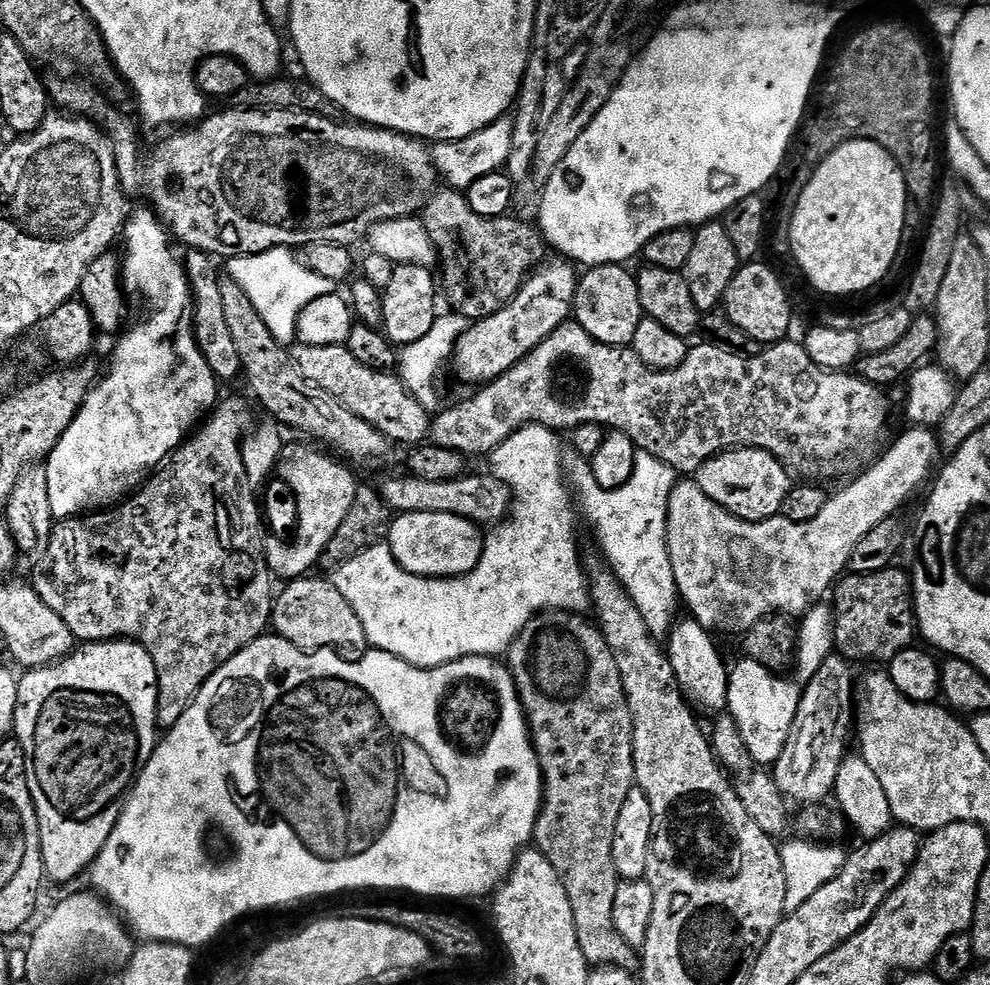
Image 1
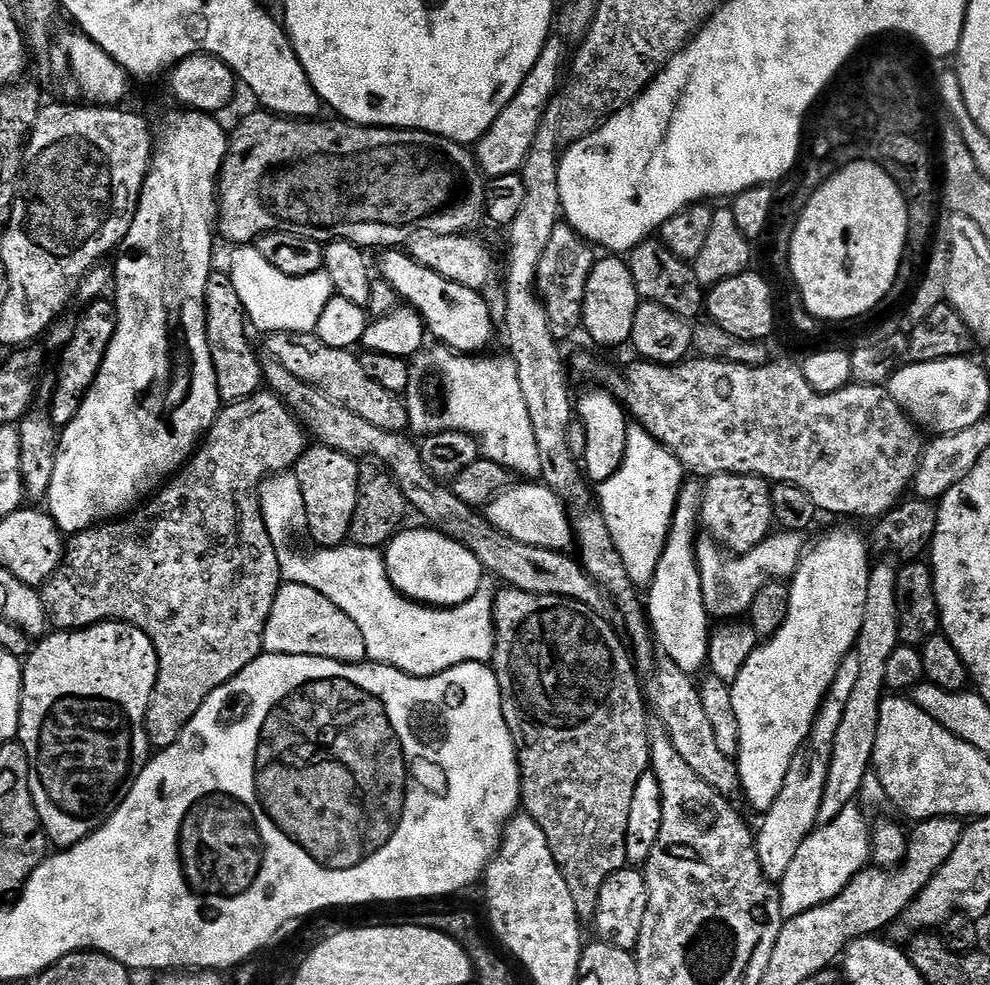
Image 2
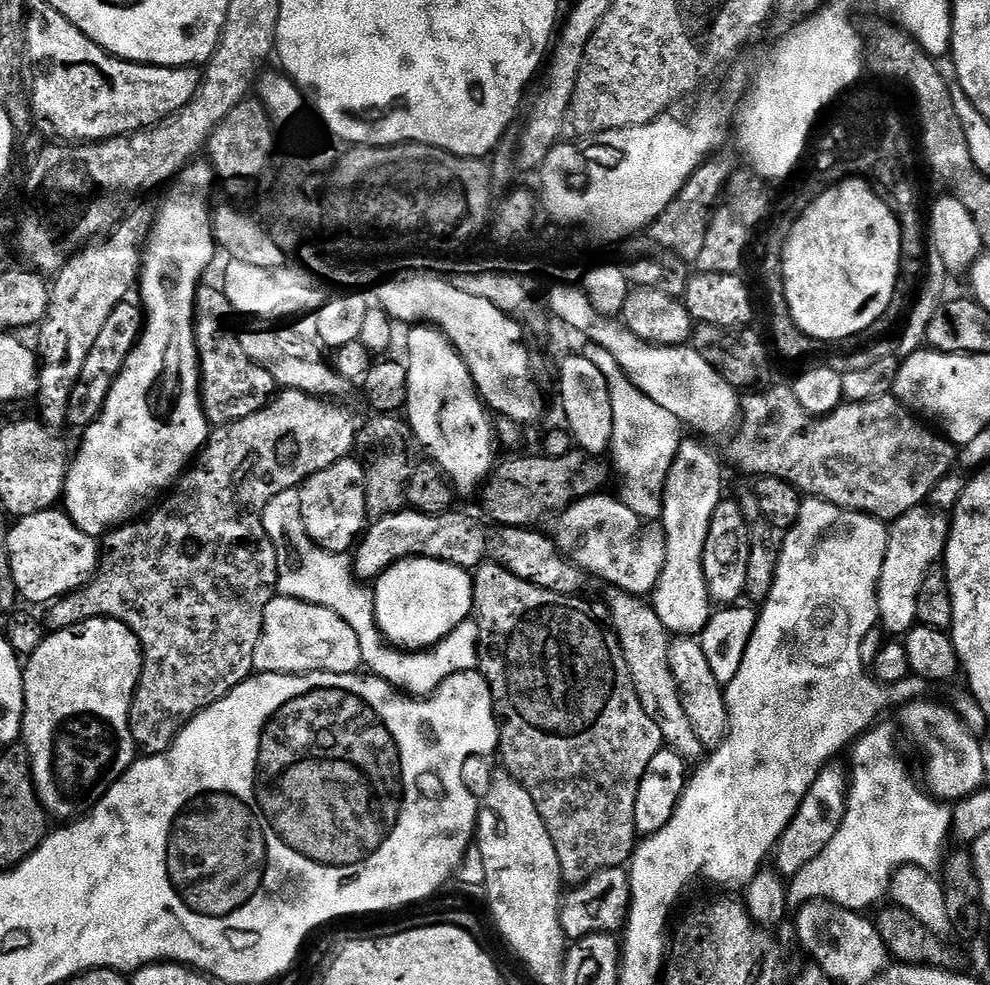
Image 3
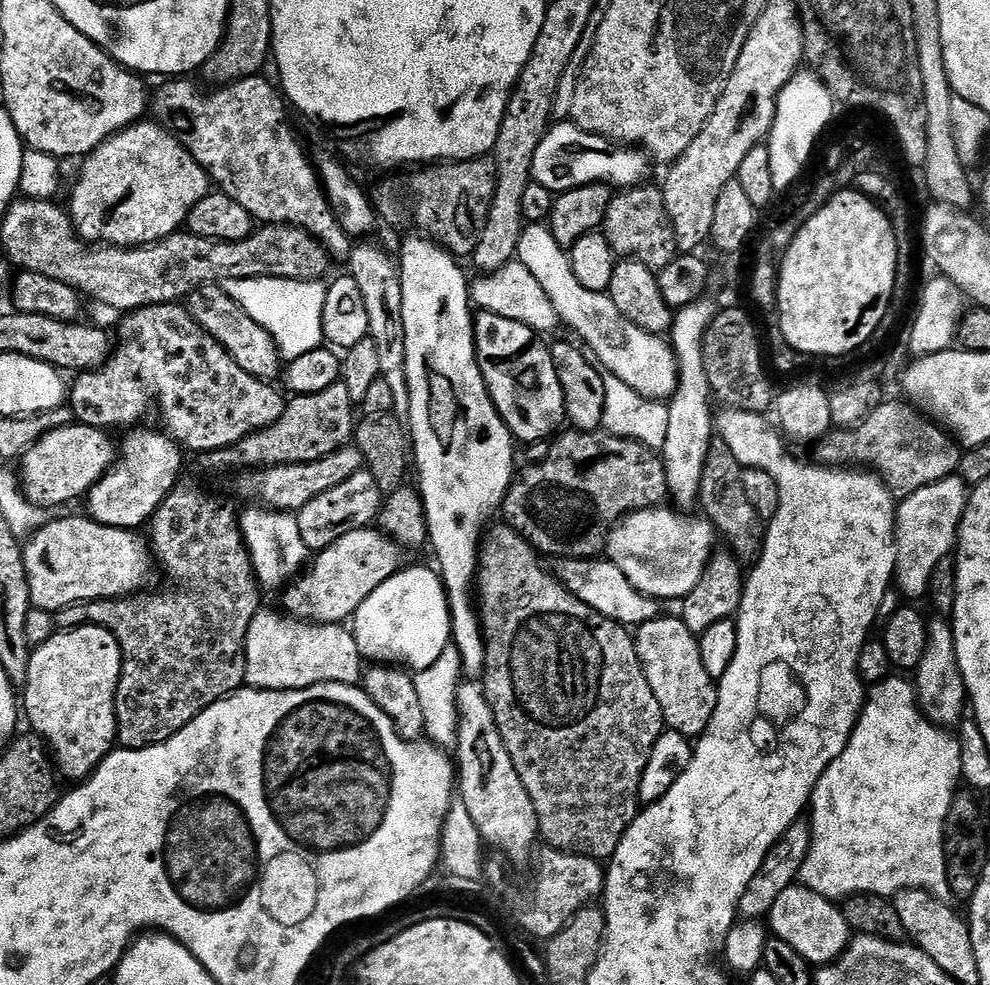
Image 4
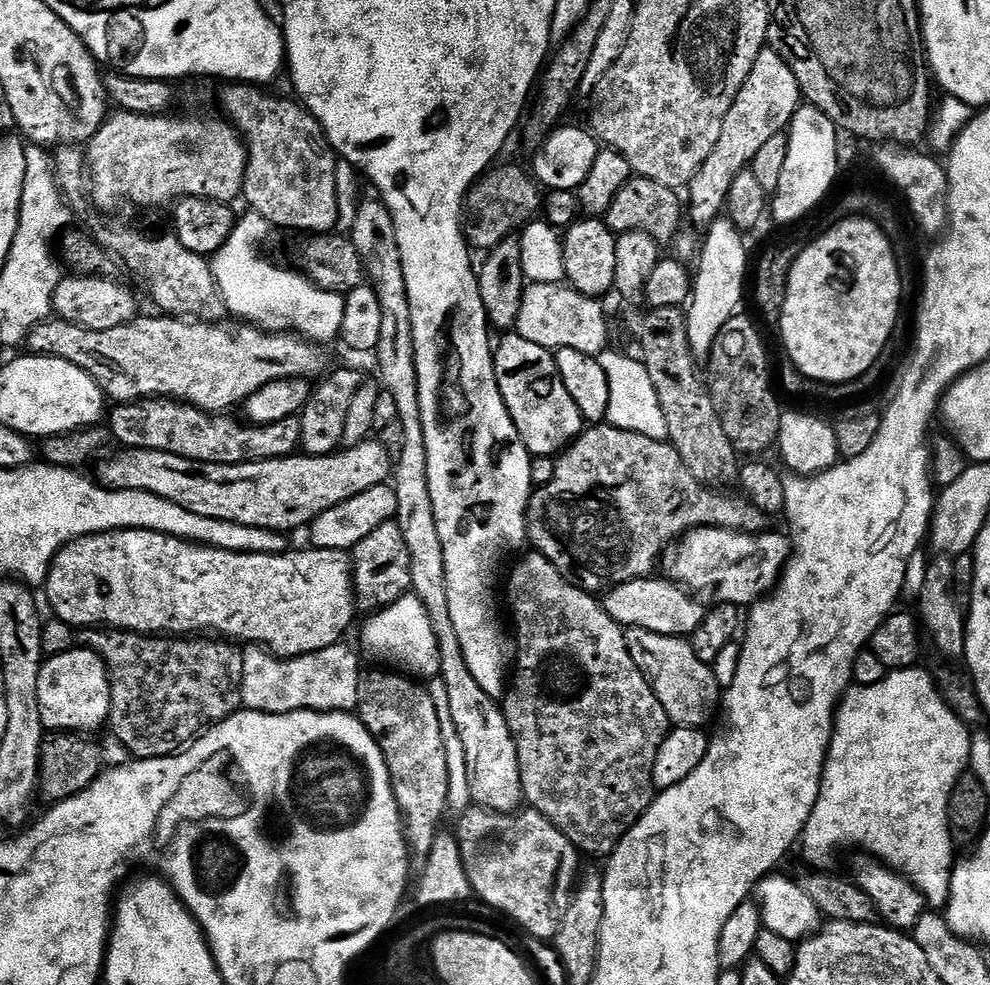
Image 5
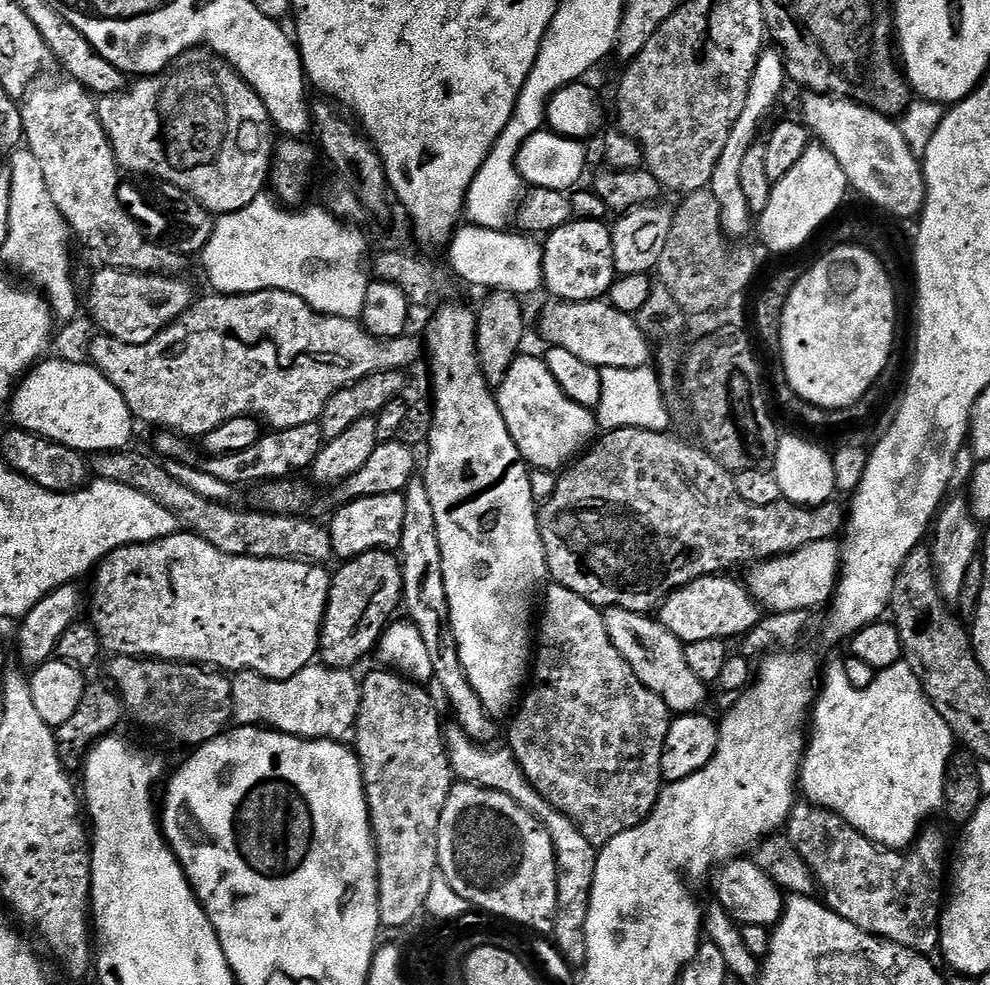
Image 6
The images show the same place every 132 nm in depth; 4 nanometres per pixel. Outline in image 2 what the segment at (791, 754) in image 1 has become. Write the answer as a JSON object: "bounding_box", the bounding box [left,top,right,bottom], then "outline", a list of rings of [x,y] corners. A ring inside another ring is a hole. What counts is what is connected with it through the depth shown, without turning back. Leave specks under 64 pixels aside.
{"bounding_box":[756,650,859,882],"outline":[[[855,650],[848,652],[842,660],[842,666],[838,668],[831,690],[828,691],[822,706],[819,708],[803,747],[794,756],[794,761],[787,771],[783,788],[775,799],[774,806],[768,808],[763,815],[760,830],[756,832],[756,849],[758,850],[759,865],[768,880],[779,882],[794,862],[798,849],[802,842],[815,831],[819,820],[818,810],[821,808],[822,795],[826,786],[826,775],[829,774],[830,756],[833,753],[834,737],[838,734],[839,723],[842,722],[843,711],[846,710],[847,699],[854,690],[859,677],[859,659]]]}

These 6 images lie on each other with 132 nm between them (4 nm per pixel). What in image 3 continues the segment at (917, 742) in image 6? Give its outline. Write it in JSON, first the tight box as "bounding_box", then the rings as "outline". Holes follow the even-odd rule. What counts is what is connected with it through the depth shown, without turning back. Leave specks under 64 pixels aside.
{"bounding_box":[787,723,953,910],"outline":[[[877,723],[868,729],[855,744],[851,745],[852,764],[850,763],[850,783],[848,785],[848,809],[842,818],[842,826],[838,826],[838,834],[834,834],[834,838],[830,838],[830,846],[826,846],[826,850],[822,850],[822,854],[818,854],[818,858],[814,858],[814,862],[810,862],[806,866],[802,866],[802,870],[798,870],[796,876],[791,877],[787,881],[787,896],[789,909],[799,910],[806,904],[811,904],[813,900],[827,900],[830,904],[837,904],[840,908],[850,908],[853,910],[868,910],[871,904],[879,905],[880,899],[889,895],[892,887],[892,875],[899,870],[905,868],[908,864],[915,864],[917,868],[927,868],[936,870],[941,867],[942,861],[945,859],[944,843],[949,843],[950,833],[952,830],[953,809],[947,803],[941,802],[935,796],[929,794],[923,787],[916,785],[916,780],[912,777],[912,772],[908,769],[908,764],[904,761],[904,756],[900,753],[900,744],[896,741],[896,732],[898,736],[898,728],[895,723],[884,724]]]}

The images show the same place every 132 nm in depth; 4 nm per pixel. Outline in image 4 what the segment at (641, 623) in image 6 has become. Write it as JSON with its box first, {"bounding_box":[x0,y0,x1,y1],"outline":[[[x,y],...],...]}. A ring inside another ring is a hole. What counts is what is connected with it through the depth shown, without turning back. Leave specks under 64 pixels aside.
{"bounding_box":[634,614,717,738],"outline":[[[661,614],[655,620],[639,625],[634,639],[644,677],[658,698],[658,706],[669,729],[689,738],[699,738],[708,729],[716,709],[717,681],[710,678],[702,666],[702,654],[697,633],[685,626],[683,619]]]}

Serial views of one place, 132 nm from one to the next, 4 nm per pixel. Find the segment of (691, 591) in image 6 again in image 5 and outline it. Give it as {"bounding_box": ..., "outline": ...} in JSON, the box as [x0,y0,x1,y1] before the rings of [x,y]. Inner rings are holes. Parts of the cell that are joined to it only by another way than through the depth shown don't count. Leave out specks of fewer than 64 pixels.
{"bounding_box":[602,579,706,637],"outline":[[[656,579],[631,580],[625,584],[609,587],[608,597],[603,597],[602,600],[604,609],[610,614],[610,618],[614,618],[617,624],[625,629],[641,628],[650,630],[654,634],[691,637],[692,633],[698,630],[698,626],[702,626],[706,611],[705,605],[687,588],[671,579]]]}

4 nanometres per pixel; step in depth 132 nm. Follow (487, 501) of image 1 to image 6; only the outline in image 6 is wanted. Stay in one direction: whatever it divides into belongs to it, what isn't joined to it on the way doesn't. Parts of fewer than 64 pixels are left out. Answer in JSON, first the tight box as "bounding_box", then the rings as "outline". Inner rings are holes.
{"bounding_box":[746,539,842,613],"outline":[[[835,539],[810,542],[783,556],[773,556],[771,559],[751,565],[747,569],[746,587],[765,613],[811,613],[812,608],[823,609],[836,593],[841,563],[842,548]]]}

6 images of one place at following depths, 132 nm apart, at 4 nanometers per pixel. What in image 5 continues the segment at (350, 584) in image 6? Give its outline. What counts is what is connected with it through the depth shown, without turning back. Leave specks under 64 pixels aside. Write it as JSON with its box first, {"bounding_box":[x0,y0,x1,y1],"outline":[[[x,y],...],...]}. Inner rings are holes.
{"bounding_box":[351,519,412,614],"outline":[[[390,519],[378,530],[373,530],[351,549],[352,557],[352,589],[356,592],[356,606],[361,613],[371,614],[380,612],[386,606],[398,602],[398,598],[409,595],[412,587],[412,575],[410,574],[410,550],[406,548],[406,538],[402,536],[402,530],[395,519]]]}

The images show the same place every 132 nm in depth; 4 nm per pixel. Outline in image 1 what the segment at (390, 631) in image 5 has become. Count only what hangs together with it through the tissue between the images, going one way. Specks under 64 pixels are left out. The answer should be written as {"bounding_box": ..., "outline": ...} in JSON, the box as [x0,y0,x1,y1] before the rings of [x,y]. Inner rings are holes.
{"bounding_box":[386,512,485,576],"outline":[[[401,512],[391,521],[386,542],[394,558],[410,574],[419,576],[464,576],[482,558],[485,533],[473,520],[458,514]]]}

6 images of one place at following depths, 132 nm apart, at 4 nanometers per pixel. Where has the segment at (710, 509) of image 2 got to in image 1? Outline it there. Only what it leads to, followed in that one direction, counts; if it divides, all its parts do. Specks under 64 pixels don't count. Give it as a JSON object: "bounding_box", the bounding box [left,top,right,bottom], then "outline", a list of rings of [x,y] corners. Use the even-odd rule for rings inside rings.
{"bounding_box":[694,448,794,521],"outline":[[[731,448],[728,452],[720,452],[698,469],[694,479],[706,498],[718,502],[718,506],[738,518],[755,521],[780,515],[782,502],[794,487],[788,469],[760,448]]]}

